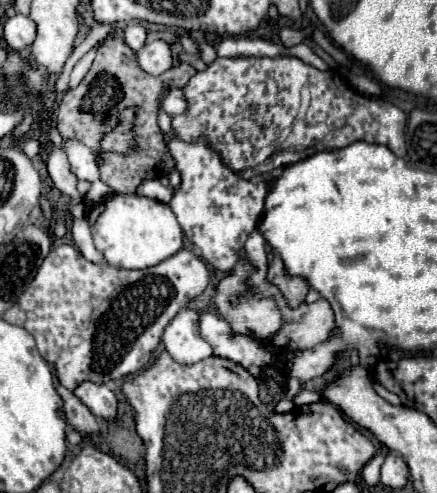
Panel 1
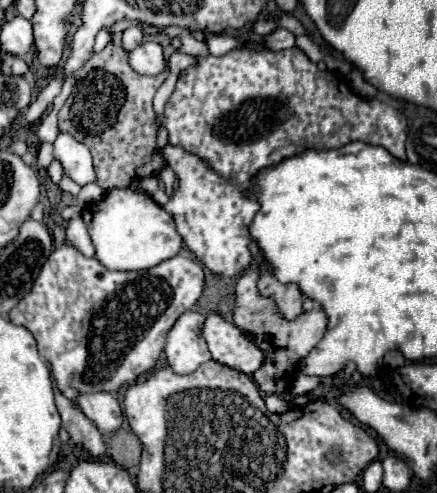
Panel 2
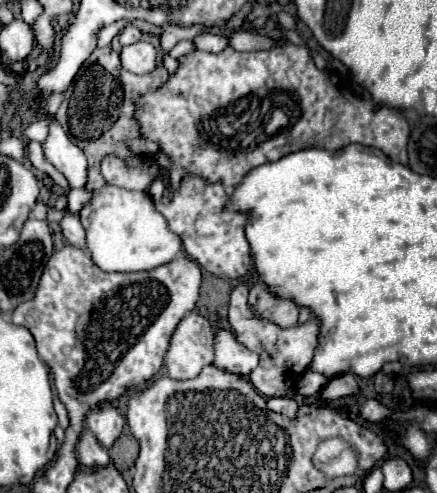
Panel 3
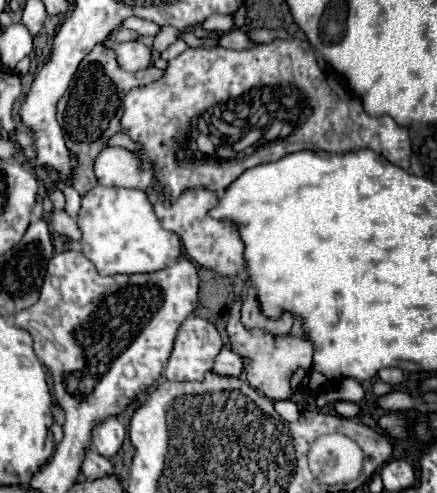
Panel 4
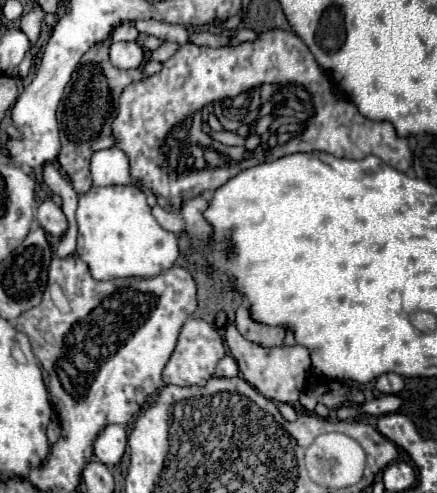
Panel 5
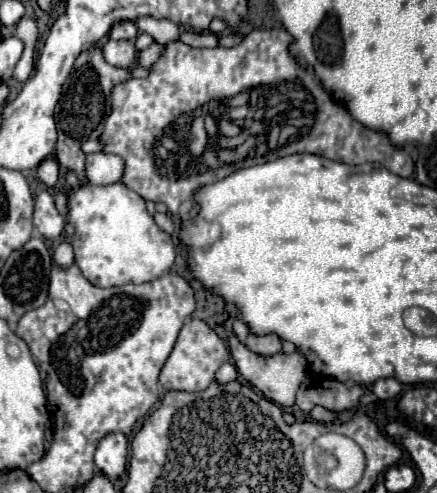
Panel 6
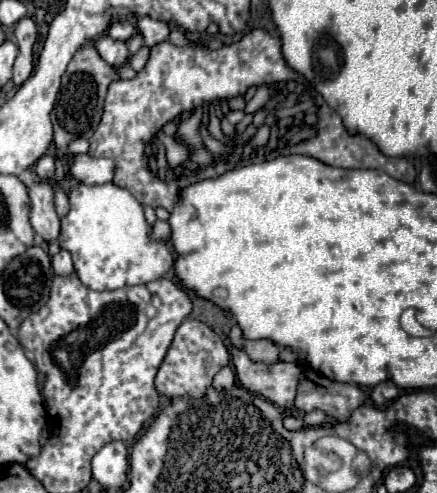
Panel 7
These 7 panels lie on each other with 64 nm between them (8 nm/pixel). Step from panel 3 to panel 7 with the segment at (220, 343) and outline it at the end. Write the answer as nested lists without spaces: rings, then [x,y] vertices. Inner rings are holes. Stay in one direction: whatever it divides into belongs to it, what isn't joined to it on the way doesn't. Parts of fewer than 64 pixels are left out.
[[[224,366],[216,376],[214,376],[214,388],[216,390],[228,390],[232,388],[232,384],[236,384],[236,374],[230,366]]]

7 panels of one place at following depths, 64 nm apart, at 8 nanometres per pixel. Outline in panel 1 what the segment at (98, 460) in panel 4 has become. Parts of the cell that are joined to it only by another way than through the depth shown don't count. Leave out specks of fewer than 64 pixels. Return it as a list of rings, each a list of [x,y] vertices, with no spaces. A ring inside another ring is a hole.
[[[62,384],[56,386],[58,394],[64,400],[64,412],[66,412],[66,420],[70,426],[74,426],[76,430],[80,430],[82,434],[94,434],[98,432],[98,420],[96,416],[90,412],[88,406],[82,404],[82,400],[78,400],[74,396],[74,392],[70,392],[68,388],[64,388]]]

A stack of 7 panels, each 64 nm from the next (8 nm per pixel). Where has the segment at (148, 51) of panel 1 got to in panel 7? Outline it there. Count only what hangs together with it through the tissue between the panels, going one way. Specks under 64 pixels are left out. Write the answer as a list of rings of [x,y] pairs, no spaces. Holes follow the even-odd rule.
[[[102,36],[98,42],[96,42],[96,50],[102,54],[102,58],[114,66],[114,68],[120,68],[126,64],[130,52],[128,52],[128,46],[126,42],[120,42],[120,40],[112,40],[110,36]]]

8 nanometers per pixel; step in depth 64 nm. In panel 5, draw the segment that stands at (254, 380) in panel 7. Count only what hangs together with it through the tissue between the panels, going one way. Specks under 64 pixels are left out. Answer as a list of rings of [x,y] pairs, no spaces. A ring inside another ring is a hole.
[[[228,324],[226,328],[226,344],[232,352],[232,356],[236,358],[238,366],[240,366],[240,374],[242,378],[252,384],[260,394],[264,394],[268,400],[274,402],[286,402],[286,404],[294,404],[298,400],[298,394],[310,374],[310,352],[308,348],[294,344],[294,346],[260,346],[256,342],[246,340],[236,324]]]

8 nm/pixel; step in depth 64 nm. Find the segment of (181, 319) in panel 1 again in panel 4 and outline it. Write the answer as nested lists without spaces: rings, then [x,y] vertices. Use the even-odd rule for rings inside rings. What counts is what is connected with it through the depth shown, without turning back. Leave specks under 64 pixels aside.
[[[188,316],[174,340],[172,354],[166,364],[166,378],[170,382],[202,380],[212,370],[214,358],[222,348],[218,330],[198,316]]]

